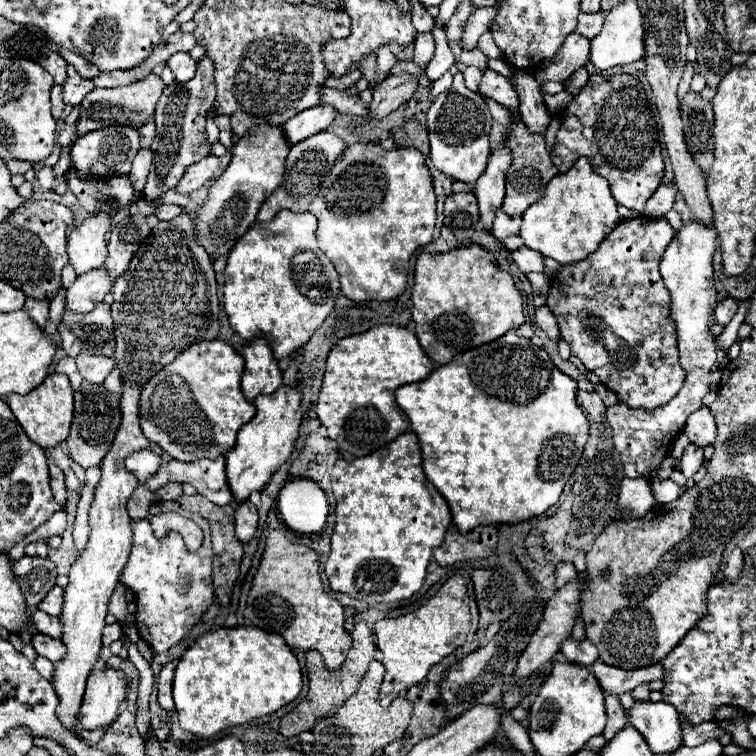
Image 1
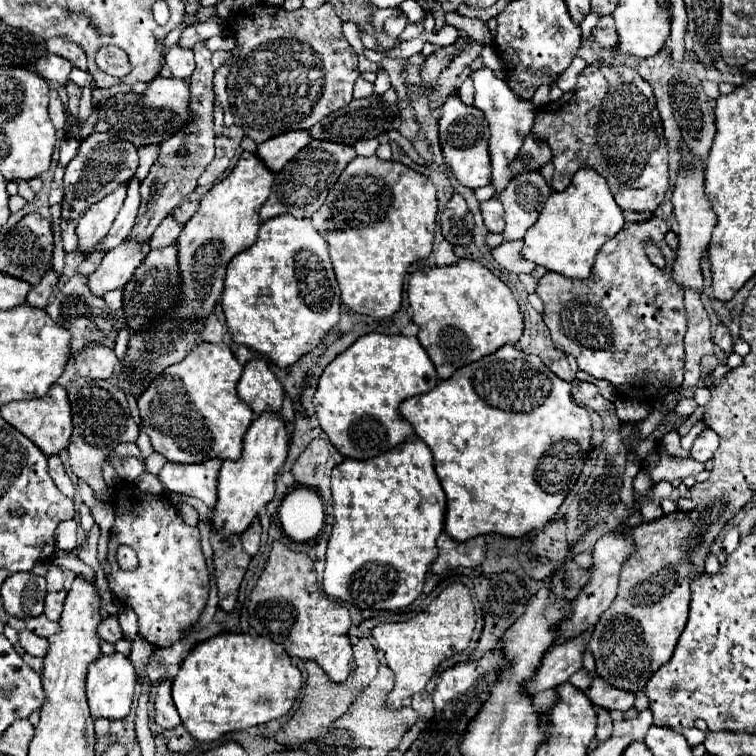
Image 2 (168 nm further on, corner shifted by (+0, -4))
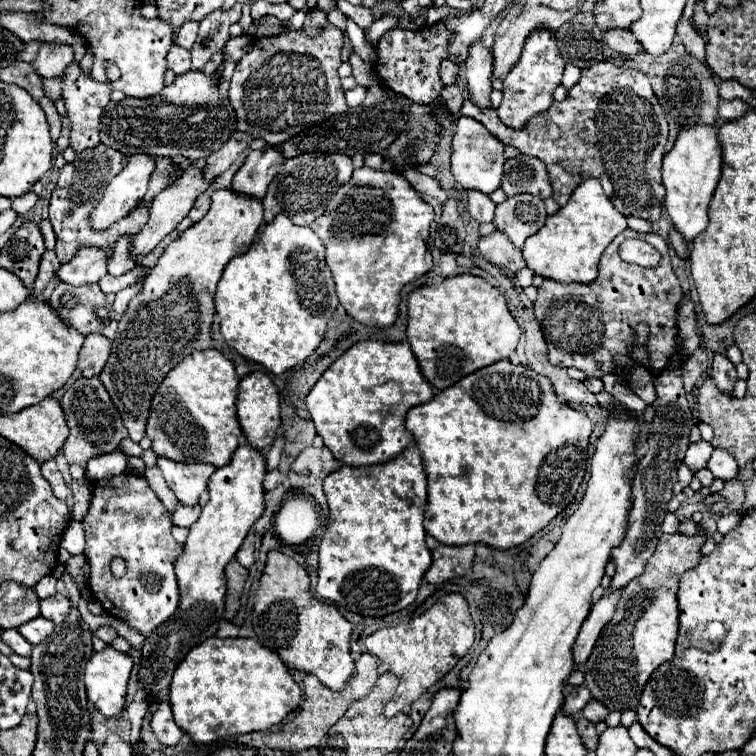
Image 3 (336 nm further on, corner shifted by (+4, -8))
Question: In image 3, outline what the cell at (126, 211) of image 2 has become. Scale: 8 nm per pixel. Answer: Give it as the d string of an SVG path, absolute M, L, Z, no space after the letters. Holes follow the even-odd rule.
M82 248L74 260L62 264L56 272L60 282L82 286L90 282L98 282L108 272L106 252L100 248Z

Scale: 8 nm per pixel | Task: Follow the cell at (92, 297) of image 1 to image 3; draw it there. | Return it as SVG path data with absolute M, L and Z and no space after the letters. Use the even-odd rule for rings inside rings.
M190 164L190 168L186 168L186 170L182 172L182 176L180 176L174 184L170 184L166 190L162 190L162 192L154 198L152 208L150 208L150 220L148 220L148 224L146 224L146 226L140 230L140 234L134 238L134 244L130 244L130 252L132 252L132 254L146 256L148 252L152 252L152 250L158 246L158 242L160 242L164 236L168 236L168 234L188 216L188 212L192 210L196 198L198 198L202 192L206 192L206 190L214 184L214 180L206 180L206 178L202 176L202 172L204 172L202 166Z

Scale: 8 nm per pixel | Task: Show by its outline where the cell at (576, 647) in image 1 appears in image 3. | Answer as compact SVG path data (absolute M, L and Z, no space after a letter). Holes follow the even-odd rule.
M578 686L572 690L570 698L564 700L564 706L562 706L562 712L568 714L568 716L574 716L576 712L580 712L588 702L590 702L590 690L586 690L584 686Z

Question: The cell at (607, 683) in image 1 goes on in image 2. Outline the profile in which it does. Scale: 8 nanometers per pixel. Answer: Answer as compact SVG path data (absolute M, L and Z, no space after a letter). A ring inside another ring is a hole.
M592 672L592 684L586 690L586 696L592 704L606 710L628 710L636 702L636 692L618 692L618 688L610 688L596 672Z

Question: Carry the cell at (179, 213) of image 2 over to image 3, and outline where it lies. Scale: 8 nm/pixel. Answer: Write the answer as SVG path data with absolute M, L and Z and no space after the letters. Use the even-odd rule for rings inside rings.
M204 194L204 196L198 198L198 202L194 204L194 208L192 208L192 212L190 212L188 216L190 216L194 222L198 222L198 220L208 212L208 210L210 210L210 196Z

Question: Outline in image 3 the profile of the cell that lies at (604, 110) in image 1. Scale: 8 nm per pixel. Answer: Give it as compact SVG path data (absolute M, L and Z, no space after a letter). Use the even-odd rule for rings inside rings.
M598 62L590 68L582 70L582 76L574 88L570 88L564 102L554 102L546 112L534 116L524 130L506 128L500 120L496 110L482 110L472 100L464 102L462 114L482 122L490 134L494 134L506 146L518 148L526 156L534 156L544 162L550 182L552 182L552 198L564 206L578 182L586 178L598 178L604 186L606 196L610 198L612 206L624 216L644 218L648 222L658 222L662 212L664 188L660 180L660 166L666 154L666 140L668 140L668 122L658 98L652 92L652 86L644 72L632 68L620 68L612 62Z

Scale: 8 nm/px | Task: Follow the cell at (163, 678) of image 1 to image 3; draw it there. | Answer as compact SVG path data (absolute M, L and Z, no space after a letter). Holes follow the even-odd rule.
M160 702L156 712L152 714L152 732L166 746L176 746L180 742L180 738L184 736L184 732L176 726L176 722L172 718L172 710L170 710L168 702Z

